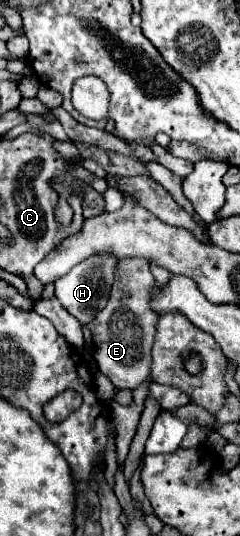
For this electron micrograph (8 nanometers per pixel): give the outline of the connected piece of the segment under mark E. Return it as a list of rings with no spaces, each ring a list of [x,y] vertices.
[[[124,259],[118,263],[118,267],[124,271],[120,279],[114,281],[112,291],[110,291],[110,301],[108,305],[88,323],[82,325],[84,331],[84,341],[88,351],[94,355],[100,371],[110,377],[110,381],[118,389],[136,389],[150,377],[150,367],[152,367],[152,343],[156,335],[156,325],[158,325],[158,315],[150,311],[150,289],[154,283],[150,263],[144,259]]]

